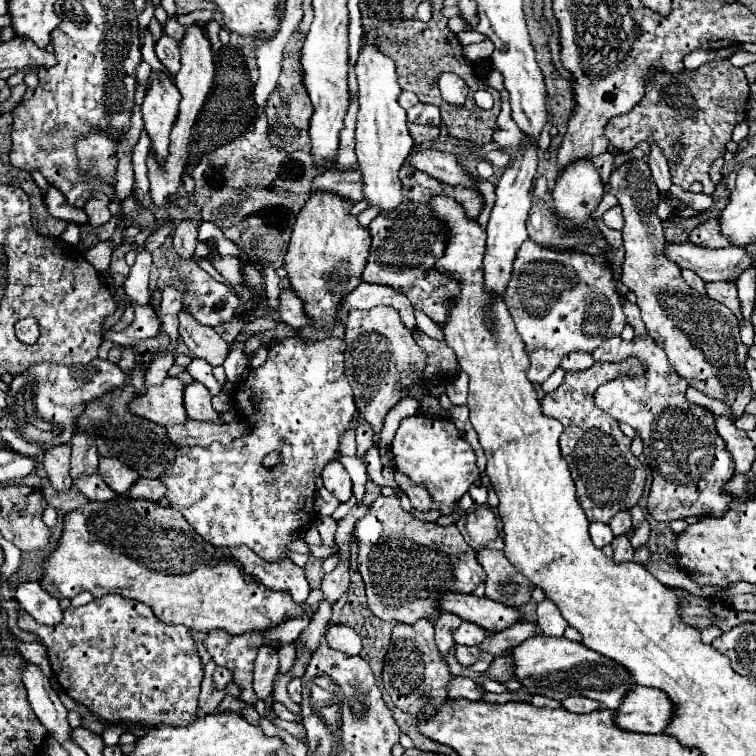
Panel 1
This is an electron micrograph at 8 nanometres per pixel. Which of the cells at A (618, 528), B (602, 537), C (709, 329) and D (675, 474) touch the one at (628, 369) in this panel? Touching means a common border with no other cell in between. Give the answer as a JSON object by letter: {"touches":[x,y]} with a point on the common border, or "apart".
{"A":{"touches":[616,513]},"B":{"touches":[600,522]},"C":"apart","D":{"touches":[616,379]}}

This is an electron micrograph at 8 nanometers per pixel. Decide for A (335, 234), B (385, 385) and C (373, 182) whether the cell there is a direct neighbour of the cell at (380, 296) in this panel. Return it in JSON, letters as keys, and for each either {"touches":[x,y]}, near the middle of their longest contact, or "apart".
{"A":{"touches":[347,296]},"B":{"touches":[384,305]},"C":"apart"}

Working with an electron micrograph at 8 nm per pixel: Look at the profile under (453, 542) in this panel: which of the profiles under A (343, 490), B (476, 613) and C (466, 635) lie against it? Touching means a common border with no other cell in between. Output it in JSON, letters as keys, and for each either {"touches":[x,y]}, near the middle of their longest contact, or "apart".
{"A":"apart","B":{"touches":[450,592]},"C":"apart"}

